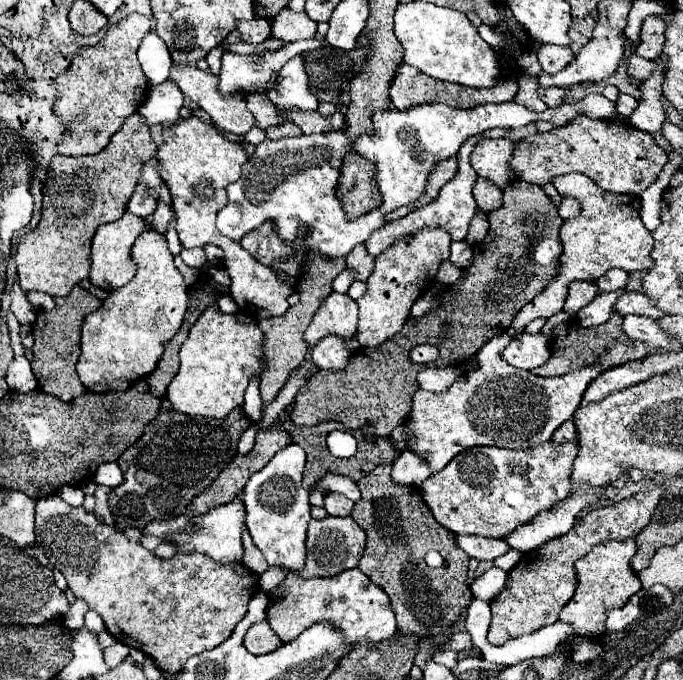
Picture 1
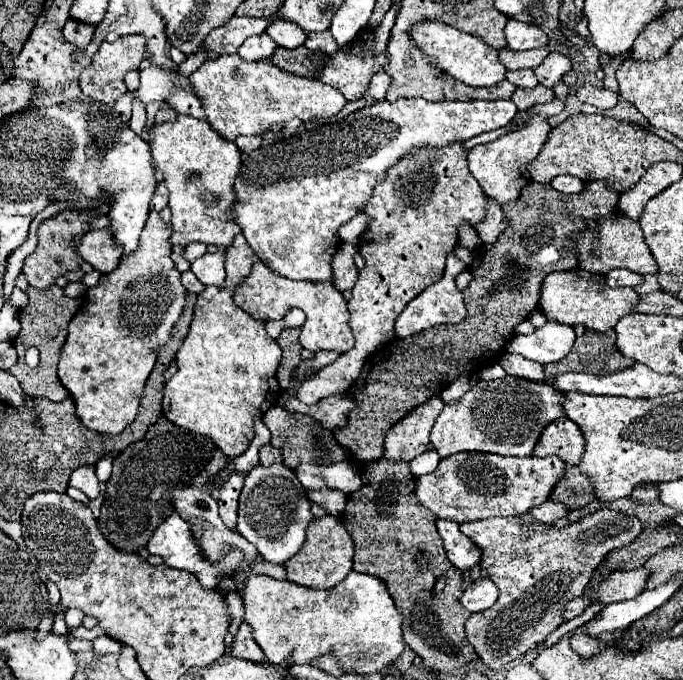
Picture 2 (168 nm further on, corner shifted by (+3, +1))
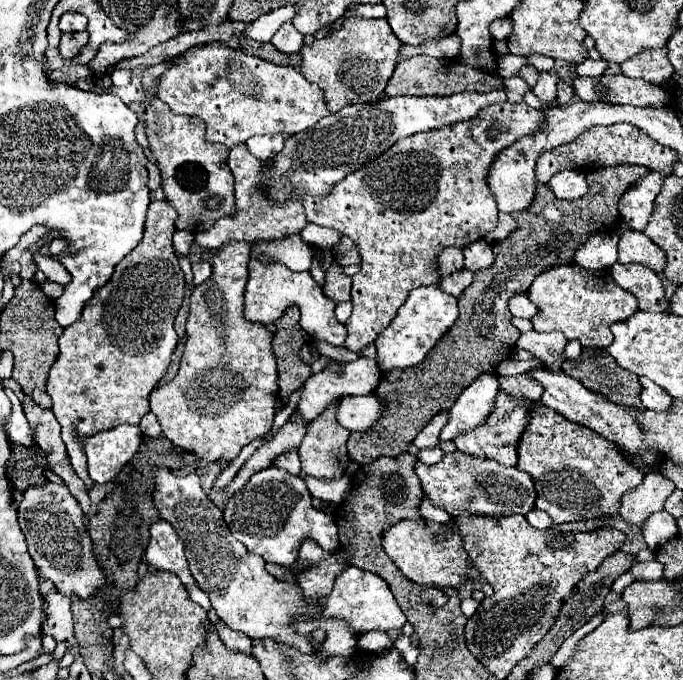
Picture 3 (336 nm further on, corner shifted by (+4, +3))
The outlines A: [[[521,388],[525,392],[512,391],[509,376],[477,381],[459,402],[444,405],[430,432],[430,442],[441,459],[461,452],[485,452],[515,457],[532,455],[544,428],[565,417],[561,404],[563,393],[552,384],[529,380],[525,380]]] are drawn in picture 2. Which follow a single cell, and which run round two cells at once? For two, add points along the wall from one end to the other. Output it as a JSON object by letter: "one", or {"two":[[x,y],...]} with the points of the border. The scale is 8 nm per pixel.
{"A":"one"}

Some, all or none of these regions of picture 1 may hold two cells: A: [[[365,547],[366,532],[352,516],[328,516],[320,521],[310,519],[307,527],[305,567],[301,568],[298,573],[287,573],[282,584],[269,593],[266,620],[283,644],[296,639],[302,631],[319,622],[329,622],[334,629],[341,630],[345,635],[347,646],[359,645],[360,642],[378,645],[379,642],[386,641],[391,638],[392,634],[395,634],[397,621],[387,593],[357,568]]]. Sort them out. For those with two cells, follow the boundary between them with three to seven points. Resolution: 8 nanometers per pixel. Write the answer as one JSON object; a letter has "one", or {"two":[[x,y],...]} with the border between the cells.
{"A":{"two":[[356,568],[348,568],[339,573],[320,575],[318,577],[305,577],[298,572]]}}

